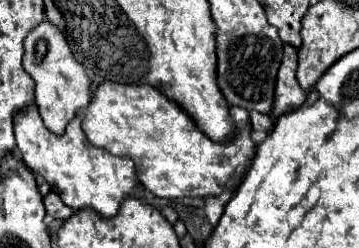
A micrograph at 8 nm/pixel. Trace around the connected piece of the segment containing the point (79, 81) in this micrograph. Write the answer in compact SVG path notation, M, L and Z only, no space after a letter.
M41 20L39 26L33 28L25 38L23 66L35 80L35 102L45 126L55 134L63 134L65 126L75 118L77 110L85 108L91 102L93 90L89 74L75 60L63 32L59 32L59 28L55 28L49 20Z

